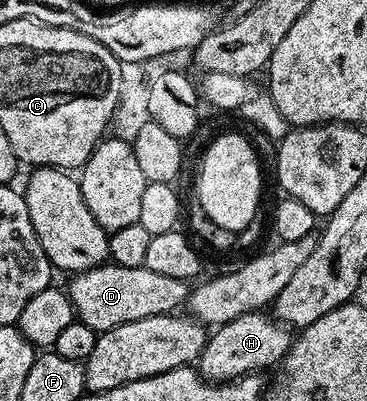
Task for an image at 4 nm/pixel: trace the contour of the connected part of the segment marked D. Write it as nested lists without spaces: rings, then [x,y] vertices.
[[[111,262],[77,272],[69,280],[72,281],[66,285],[66,293],[72,300],[75,315],[98,334],[126,322],[138,322],[138,318],[175,313],[187,305],[190,291],[189,281],[182,278],[170,278],[167,274],[154,274],[149,268],[118,266]]]

